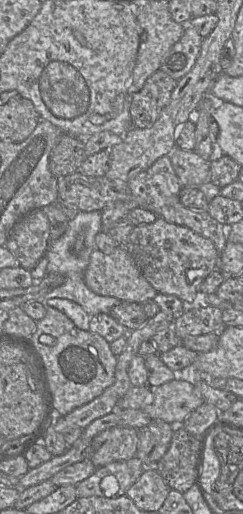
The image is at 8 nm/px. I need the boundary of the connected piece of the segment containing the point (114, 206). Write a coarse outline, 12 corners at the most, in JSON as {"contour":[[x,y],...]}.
{"contour":[[168,155],[128,180],[129,199],[101,210],[102,231],[132,209],[154,212],[210,239],[218,253],[226,226],[181,204],[183,186]]}

